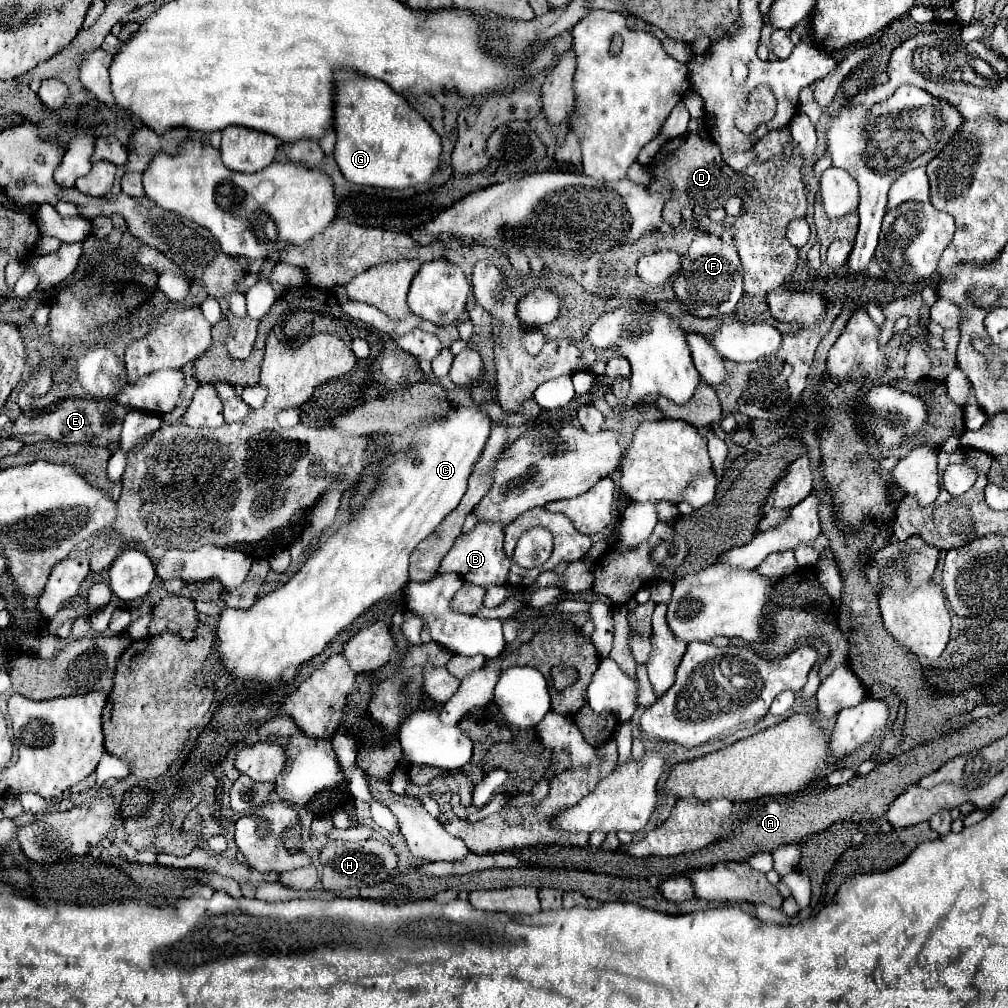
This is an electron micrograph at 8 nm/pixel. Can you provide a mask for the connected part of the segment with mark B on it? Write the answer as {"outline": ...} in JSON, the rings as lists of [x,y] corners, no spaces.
{"outline":[[[478,522],[470,532],[460,534],[450,548],[450,552],[444,556],[444,560],[438,566],[438,574],[454,572],[460,574],[464,580],[474,582],[478,586],[492,586],[492,584],[506,584],[508,582],[508,568],[512,564],[510,558],[504,554],[504,542],[502,542],[504,528],[494,522]]]}

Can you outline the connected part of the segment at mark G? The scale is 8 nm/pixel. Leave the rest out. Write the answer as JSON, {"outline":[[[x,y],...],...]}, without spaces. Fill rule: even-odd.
{"outline":[[[342,70],[336,74],[336,150],[334,158],[340,166],[340,172],[346,180],[362,186],[378,186],[378,188],[410,188],[430,180],[440,162],[440,136],[432,130],[432,126],[414,112],[402,96],[398,96],[386,82],[360,76],[352,70]]]}

